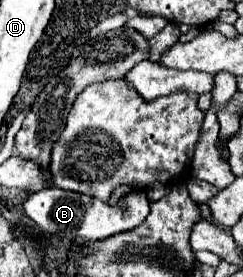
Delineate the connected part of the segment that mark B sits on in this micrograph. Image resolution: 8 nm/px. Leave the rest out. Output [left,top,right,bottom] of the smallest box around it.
[24,187,150,241]

